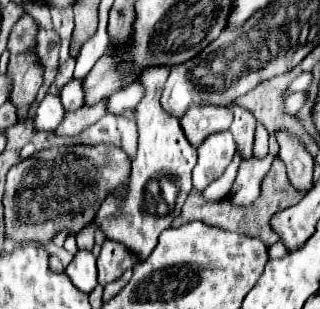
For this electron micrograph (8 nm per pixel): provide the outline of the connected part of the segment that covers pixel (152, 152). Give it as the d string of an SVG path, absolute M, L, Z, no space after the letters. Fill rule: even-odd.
M154 67L146 69L138 83L146 87L144 99L134 109L140 141L138 141L138 153L132 159L130 175L126 185L120 191L112 191L100 211L96 213L96 221L100 229L106 233L108 239L122 243L130 253L134 253L138 259L148 257L148 253L156 247L158 235L170 227L170 223L178 217L190 189L192 189L192 169L197 163L197 148L188 143L188 139L182 133L182 127L176 117L166 113L160 105L160 95L164 89L164 83L168 79L168 67ZM168 179L176 185L176 199L166 201L162 195L160 181Z

